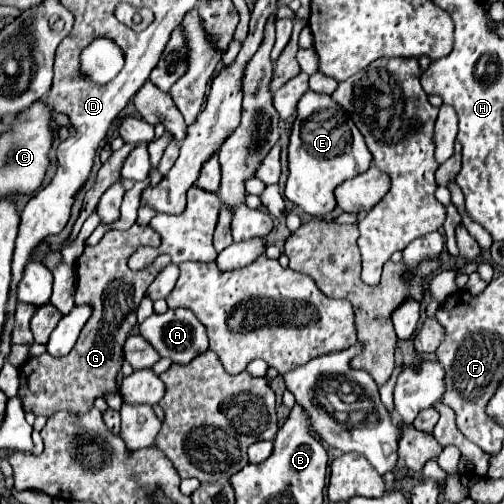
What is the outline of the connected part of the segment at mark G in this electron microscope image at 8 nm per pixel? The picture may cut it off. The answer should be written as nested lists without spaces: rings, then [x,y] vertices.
[[[133,224],[129,230],[109,230],[101,238],[97,246],[85,246],[83,254],[75,262],[77,270],[77,294],[75,302],[91,302],[91,320],[83,326],[77,344],[63,358],[53,358],[49,354],[41,354],[21,366],[21,388],[19,396],[23,398],[23,408],[33,414],[51,416],[57,410],[89,410],[95,398],[103,396],[105,390],[117,390],[115,376],[121,370],[123,358],[121,350],[125,338],[135,328],[137,306],[143,300],[149,284],[157,278],[157,274],[171,262],[167,254],[157,256],[157,260],[139,272],[129,270],[127,258],[139,246],[159,246],[161,238],[151,226]]]

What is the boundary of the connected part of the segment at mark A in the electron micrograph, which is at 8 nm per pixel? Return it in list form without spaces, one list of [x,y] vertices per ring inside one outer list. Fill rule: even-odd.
[[[167,310],[157,318],[157,326],[151,334],[149,318],[139,324],[139,334],[159,352],[161,358],[171,358],[177,364],[185,364],[209,348],[205,326],[191,310]]]

